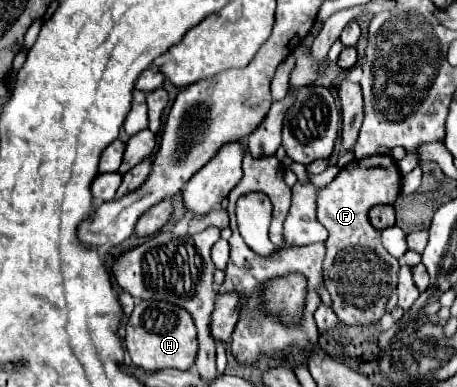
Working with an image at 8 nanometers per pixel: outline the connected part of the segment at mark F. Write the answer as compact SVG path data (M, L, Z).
M372 155L364 159L354 159L348 163L348 167L342 167L342 171L336 175L336 179L320 191L318 197L318 221L328 229L330 237L326 239L326 257L324 257L324 285L332 297L332 309L338 315L340 321L346 325L372 325L380 321L384 315L386 303L396 289L398 283L398 271L400 263L396 257L392 257L380 243L380 231L370 227L368 223L368 211L372 205L378 203L394 203L400 195L400 171L396 161L390 155Z

